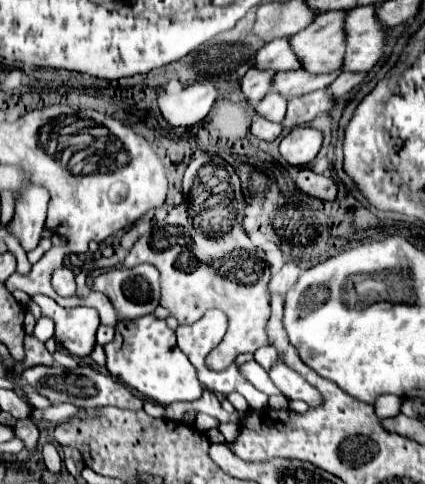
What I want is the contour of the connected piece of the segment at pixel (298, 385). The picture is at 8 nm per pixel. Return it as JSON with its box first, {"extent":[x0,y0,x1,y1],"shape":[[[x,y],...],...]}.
{"extent":[268,355,322,407],"shape":[[[278,355],[278,361],[268,372],[274,385],[288,397],[288,399],[302,399],[306,401],[310,407],[320,407],[322,405],[322,395],[320,391],[316,391],[316,387],[312,387],[306,379],[302,379],[302,375],[298,371],[294,371],[292,367],[288,367],[282,359],[282,355]]]}

